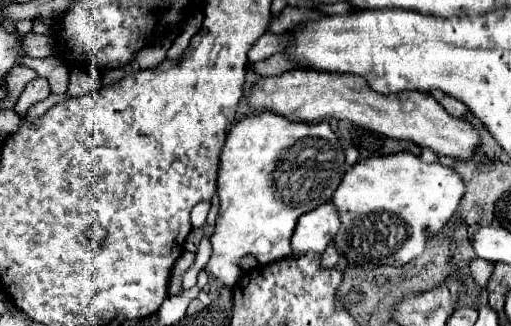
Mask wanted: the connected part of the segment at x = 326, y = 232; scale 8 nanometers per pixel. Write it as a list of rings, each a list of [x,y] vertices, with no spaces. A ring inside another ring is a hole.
[[[333,202],[321,204],[319,208],[305,212],[299,218],[299,224],[295,228],[295,234],[291,238],[291,248],[299,252],[323,252],[327,244],[335,238],[335,232],[339,230],[339,216]]]

